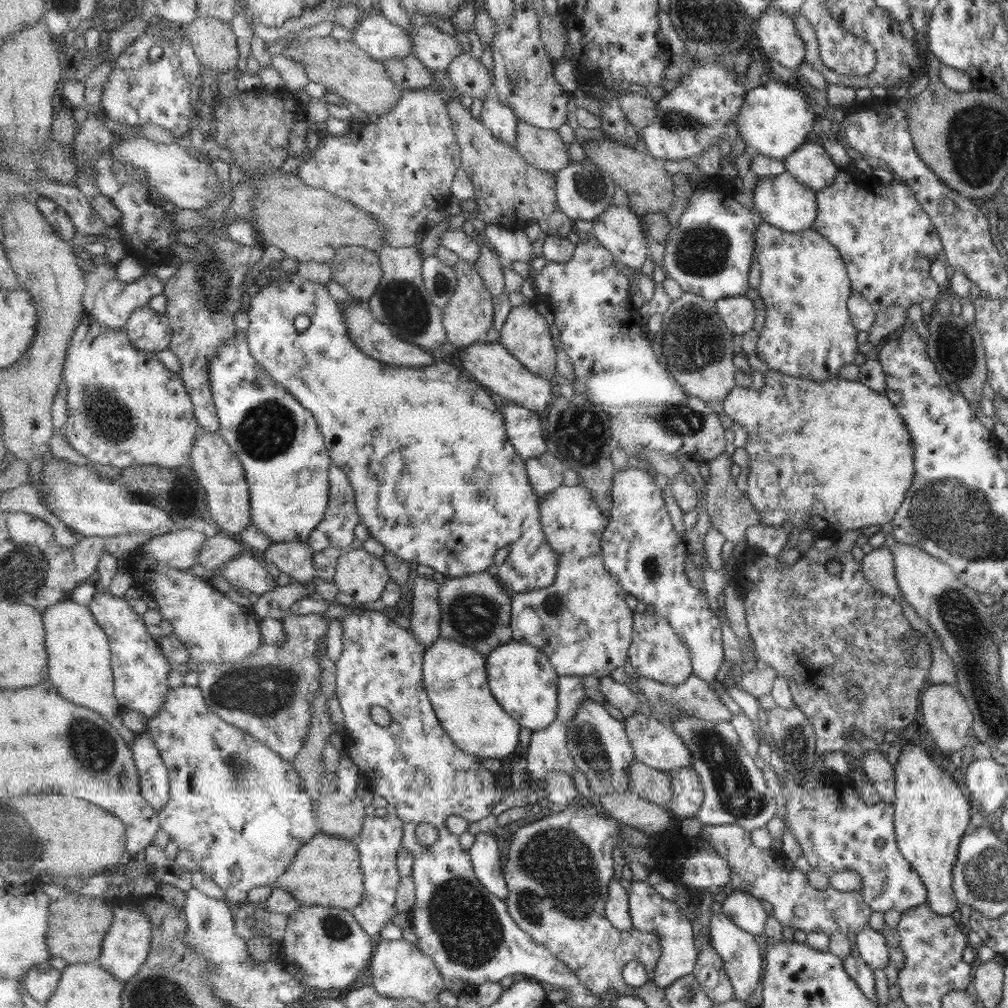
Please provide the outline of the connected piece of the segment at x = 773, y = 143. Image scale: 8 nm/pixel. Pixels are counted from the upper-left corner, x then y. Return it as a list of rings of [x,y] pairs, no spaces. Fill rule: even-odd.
[[[769,82],[760,84],[747,91],[746,99],[742,102],[738,112],[738,125],[740,138],[745,142],[746,150],[750,153],[755,152],[761,156],[767,156],[771,160],[783,161],[791,155],[800,144],[807,141],[807,132],[810,132],[813,124],[814,115],[809,107],[809,99],[804,92],[785,87],[781,83]]]

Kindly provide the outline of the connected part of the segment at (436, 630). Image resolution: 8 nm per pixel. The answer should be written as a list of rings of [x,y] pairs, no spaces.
[[[416,575],[412,604],[410,630],[414,633],[415,640],[429,648],[442,637],[440,584],[431,576]]]

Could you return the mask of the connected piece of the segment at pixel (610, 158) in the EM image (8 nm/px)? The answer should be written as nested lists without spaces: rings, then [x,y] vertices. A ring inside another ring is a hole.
[[[600,135],[586,141],[585,148],[593,164],[609,172],[615,184],[627,192],[629,208],[639,216],[645,217],[647,213],[666,215],[674,206],[676,198],[672,174],[663,168],[662,162],[655,160],[645,149],[627,146]]]

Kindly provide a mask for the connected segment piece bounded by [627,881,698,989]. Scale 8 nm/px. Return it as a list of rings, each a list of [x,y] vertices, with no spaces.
[[[647,881],[627,884],[630,893],[630,913],[636,930],[658,934],[661,937],[662,955],[656,969],[655,984],[670,987],[676,980],[694,972],[698,963],[695,932],[689,918],[672,900],[661,896]]]

